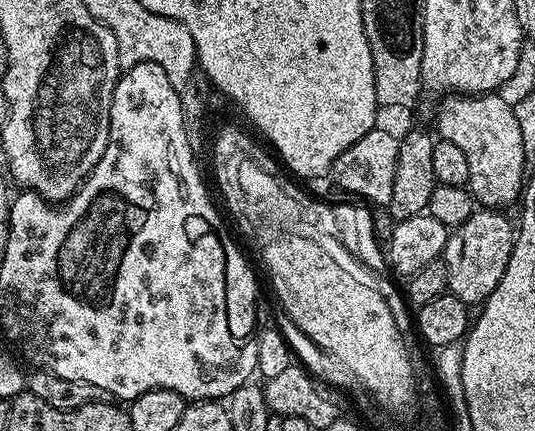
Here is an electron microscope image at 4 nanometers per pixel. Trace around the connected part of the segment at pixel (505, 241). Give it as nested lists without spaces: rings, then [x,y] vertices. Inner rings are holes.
[[[477,209],[463,225],[452,228],[443,256],[449,278],[448,294],[470,305],[480,305],[495,293],[503,273],[507,273],[515,238],[514,220],[512,223],[505,215],[508,214],[497,209]]]

